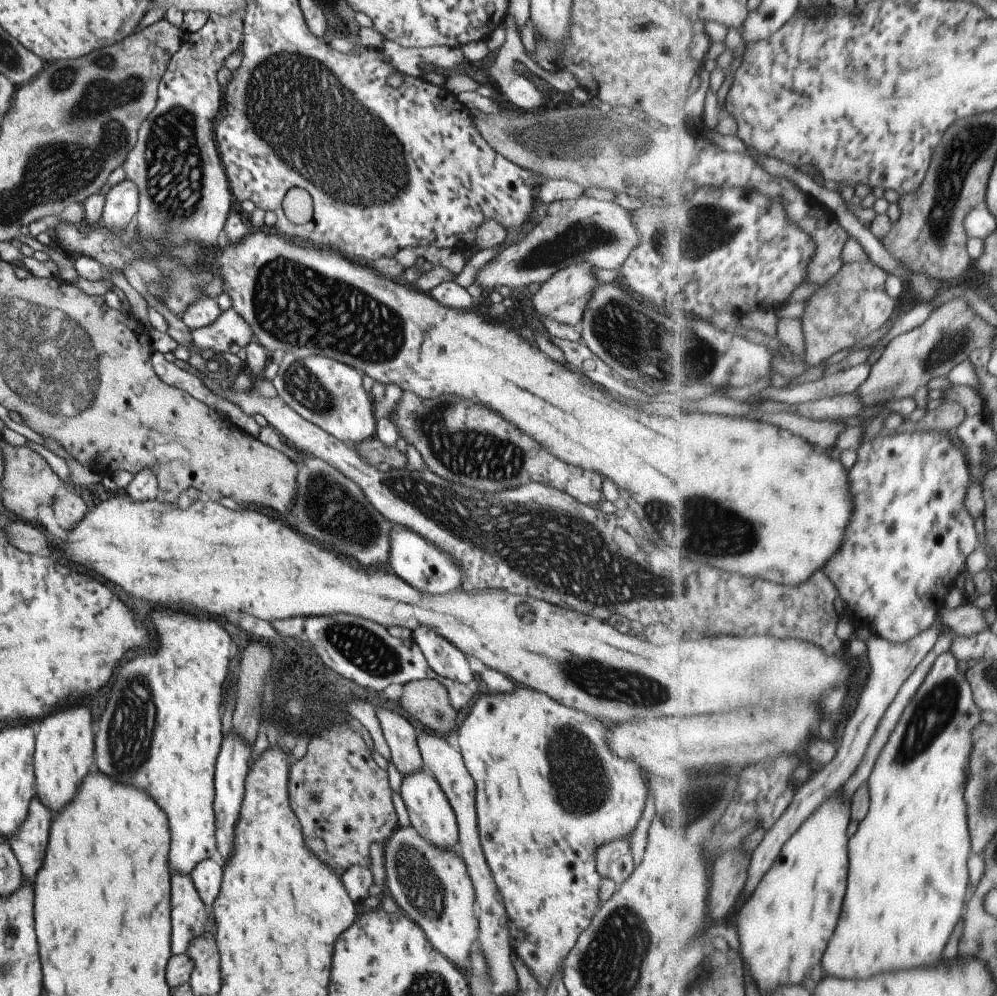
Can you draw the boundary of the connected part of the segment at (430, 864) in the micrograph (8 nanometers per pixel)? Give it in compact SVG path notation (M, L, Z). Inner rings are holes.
M412 825L398 826L383 845L385 862L385 884L400 911L420 925L428 942L443 954L458 970L468 970L469 954L479 937L479 920L476 913L475 888L466 863L458 849L441 849L426 840Z

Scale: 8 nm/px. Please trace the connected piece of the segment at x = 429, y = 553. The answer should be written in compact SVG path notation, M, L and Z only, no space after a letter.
M393 524L390 538L389 570L410 586L431 595L445 595L450 591L460 589L463 579L462 571L446 553L440 551L413 530L408 530L400 525Z

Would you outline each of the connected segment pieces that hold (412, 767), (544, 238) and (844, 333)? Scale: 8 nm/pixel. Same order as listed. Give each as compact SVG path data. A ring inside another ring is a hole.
M376 707L384 738L389 746L390 761L403 774L403 778L411 772L422 769L423 760L417 743L414 726L394 710Z
M582 196L548 203L546 216L525 237L513 243L499 256L487 263L479 272L474 284L486 291L498 286L520 288L532 282L546 282L565 266L581 262L592 263L597 268L616 270L638 245L637 228L629 210L614 201L603 201Z
M872 260L846 263L839 275L806 300L806 312L802 319L806 322L806 362L811 367L860 344L866 336L872 336L890 321L898 306L887 293L888 277L890 273Z

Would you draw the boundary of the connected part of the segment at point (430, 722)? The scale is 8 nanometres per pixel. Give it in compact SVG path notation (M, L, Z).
M438 679L408 681L399 700L404 710L440 736L458 733L459 710L451 705L448 689Z

